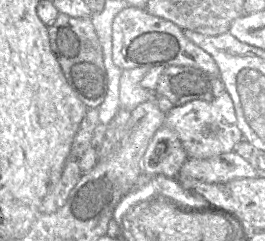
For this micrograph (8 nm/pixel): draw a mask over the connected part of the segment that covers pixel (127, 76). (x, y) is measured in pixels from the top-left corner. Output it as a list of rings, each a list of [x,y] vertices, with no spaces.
[[[137,67],[122,70],[119,82],[120,108],[132,111],[140,103],[149,100],[149,90],[141,85],[141,80],[150,68]]]

